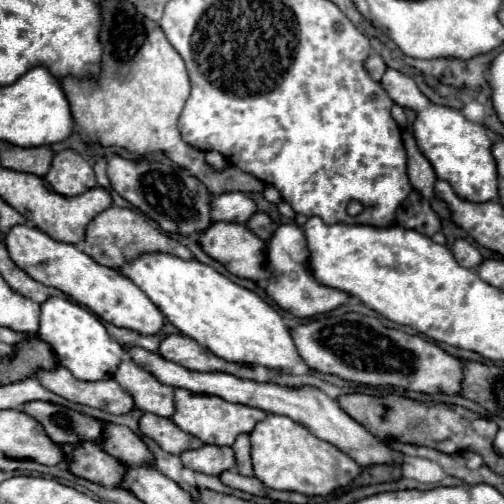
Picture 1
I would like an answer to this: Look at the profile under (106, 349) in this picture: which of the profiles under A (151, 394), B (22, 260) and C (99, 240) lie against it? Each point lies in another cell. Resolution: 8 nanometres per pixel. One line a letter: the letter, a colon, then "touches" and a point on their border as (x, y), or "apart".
A: touches (118, 365)
B: touches (84, 306)
C: apart

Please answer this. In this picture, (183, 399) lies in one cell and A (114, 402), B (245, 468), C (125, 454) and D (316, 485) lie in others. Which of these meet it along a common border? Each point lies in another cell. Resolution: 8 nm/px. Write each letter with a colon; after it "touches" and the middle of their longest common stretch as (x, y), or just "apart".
A: apart
B: touches (237, 436)
C: apart
D: touches (257, 422)

